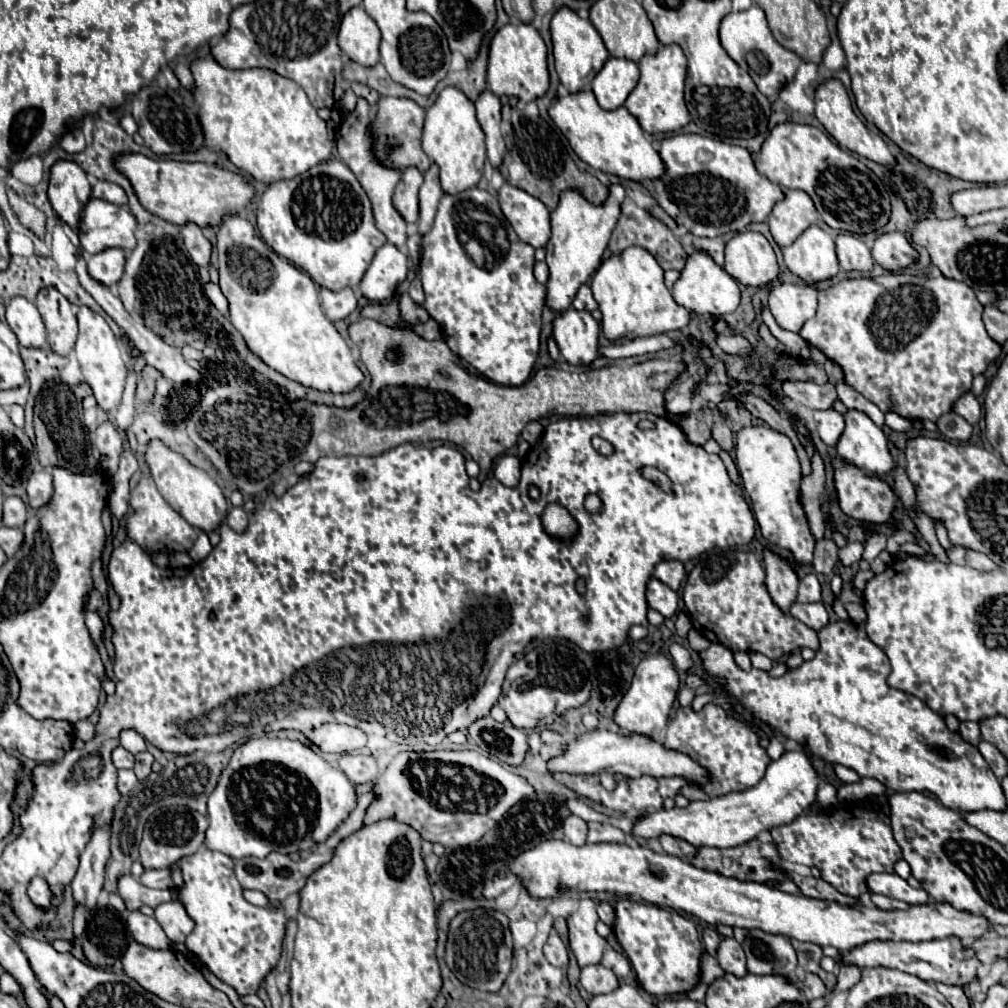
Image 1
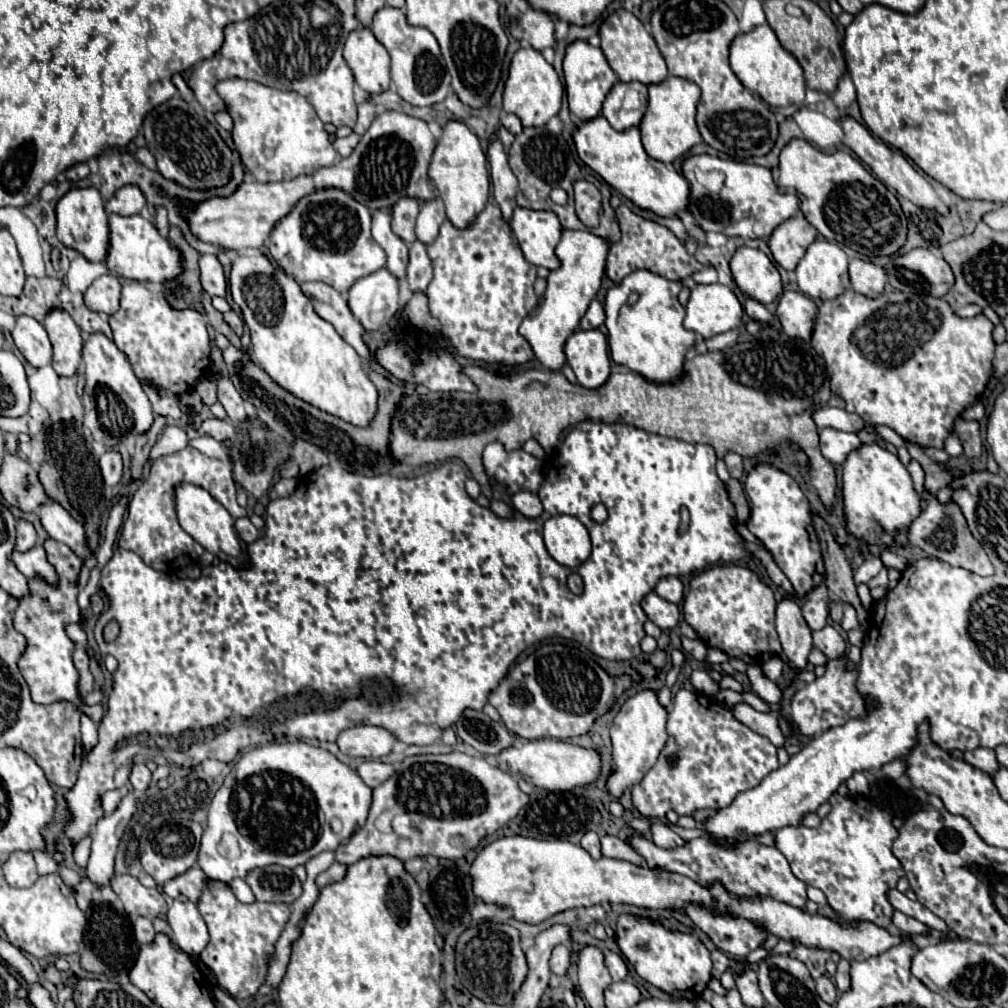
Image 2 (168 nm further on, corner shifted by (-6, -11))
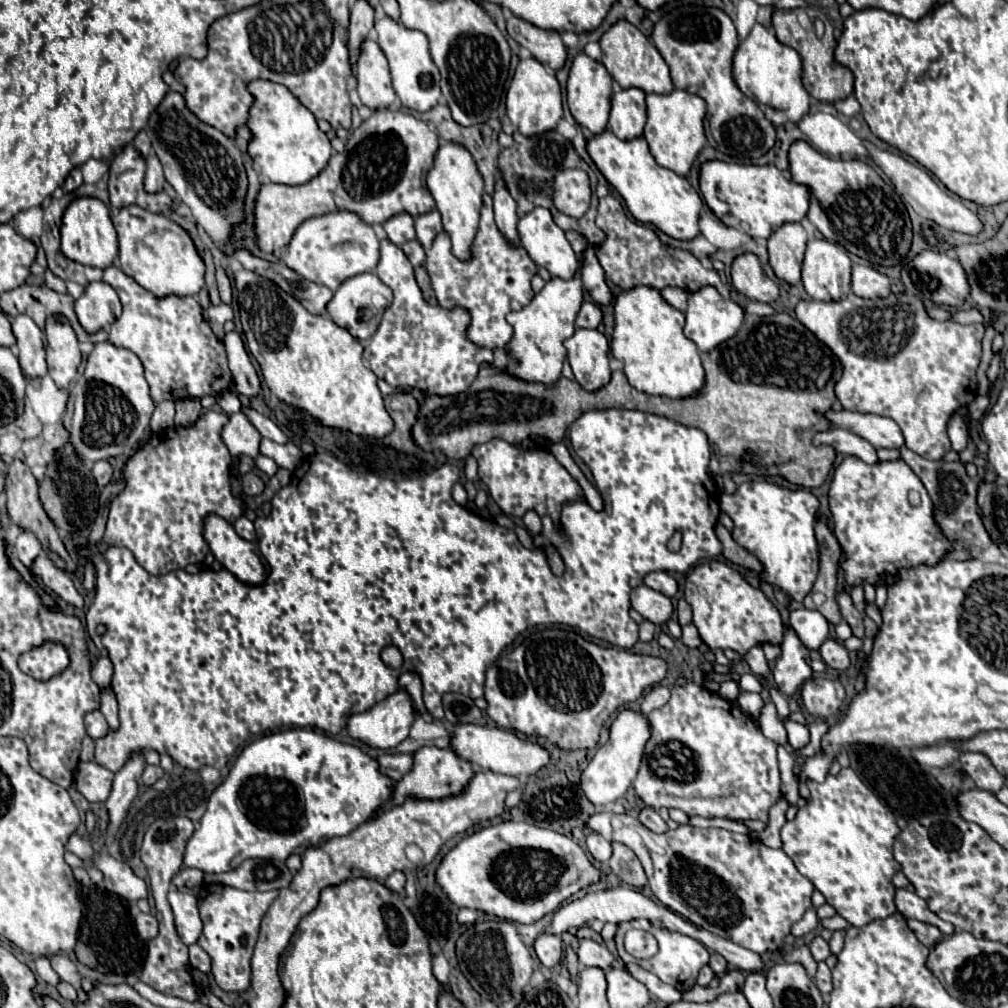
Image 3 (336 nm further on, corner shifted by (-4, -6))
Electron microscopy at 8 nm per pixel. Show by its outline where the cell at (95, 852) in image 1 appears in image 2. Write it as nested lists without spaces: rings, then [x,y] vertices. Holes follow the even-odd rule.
[[[129,788],[129,794],[121,798],[115,812],[103,816],[97,822],[95,830],[91,830],[93,846],[91,846],[91,858],[87,864],[87,878],[97,886],[109,884],[113,876],[113,860],[115,860],[117,846],[135,810],[137,810],[137,798]]]

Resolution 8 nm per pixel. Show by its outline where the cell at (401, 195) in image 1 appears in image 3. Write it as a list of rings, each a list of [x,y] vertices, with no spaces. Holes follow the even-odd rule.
[[[397,213],[391,219],[387,219],[383,223],[387,237],[395,243],[395,245],[403,245],[405,241],[413,241],[415,239],[415,229],[413,229],[413,217],[409,213]]]

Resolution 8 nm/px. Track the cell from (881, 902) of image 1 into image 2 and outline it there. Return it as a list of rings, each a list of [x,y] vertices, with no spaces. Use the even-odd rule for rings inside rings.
[[[895,912],[893,914],[893,924],[903,932],[903,934],[911,934],[911,936],[929,936],[931,934],[931,928],[921,924],[919,920],[911,918],[911,916],[905,916],[901,912]]]

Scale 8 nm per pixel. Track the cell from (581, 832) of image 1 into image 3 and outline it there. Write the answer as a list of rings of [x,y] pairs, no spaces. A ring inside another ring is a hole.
[[[599,833],[587,835],[587,849],[589,849],[591,857],[599,863],[609,861],[609,857],[611,857],[611,843],[607,839],[603,839]]]

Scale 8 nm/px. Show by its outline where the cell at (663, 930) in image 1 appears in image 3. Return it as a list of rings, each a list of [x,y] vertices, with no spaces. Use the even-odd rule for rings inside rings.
[[[645,919],[619,925],[617,935],[615,935],[615,943],[617,943],[617,953],[619,953],[619,957],[621,957],[625,963],[637,963],[637,965],[641,965],[643,969],[647,969],[647,971],[651,971],[653,975],[657,975],[663,983],[675,987],[675,989],[681,991],[681,993],[687,991],[687,989],[691,989],[691,987],[695,985],[695,979],[697,979],[701,967],[709,963],[709,953],[707,953],[705,945],[701,945],[699,941],[695,941],[695,939],[691,939],[691,937],[687,937],[687,935],[681,935],[681,933],[669,933],[669,931],[665,931],[665,929],[655,929],[655,927],[649,925],[649,921],[645,921]],[[631,927],[635,927],[635,929],[645,929],[645,931],[653,931],[655,939],[659,941],[659,951],[657,951],[651,959],[635,959],[635,957],[631,957],[631,955],[625,951],[625,947],[623,947],[623,935],[625,935],[625,931],[631,929]]]

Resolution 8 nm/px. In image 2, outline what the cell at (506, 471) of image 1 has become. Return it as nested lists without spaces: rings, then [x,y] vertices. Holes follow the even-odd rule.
[[[517,492],[513,496],[513,506],[517,512],[521,512],[525,518],[539,518],[543,512],[541,500],[531,492]]]

